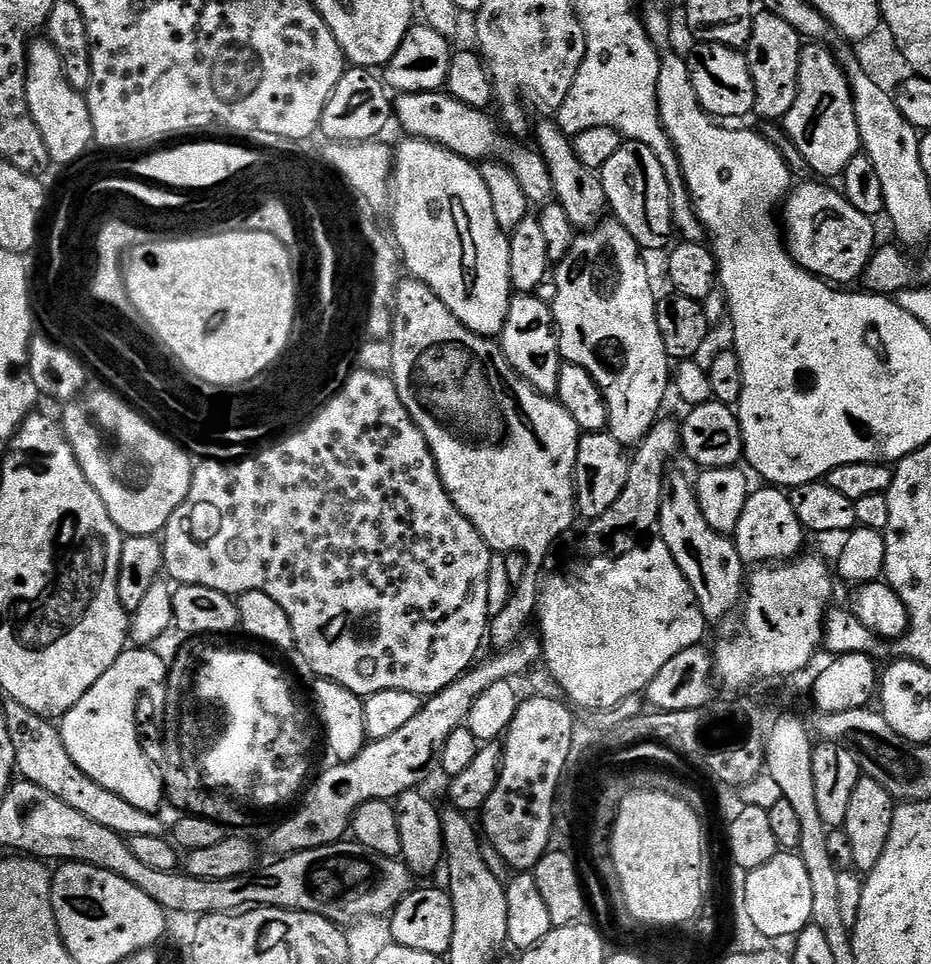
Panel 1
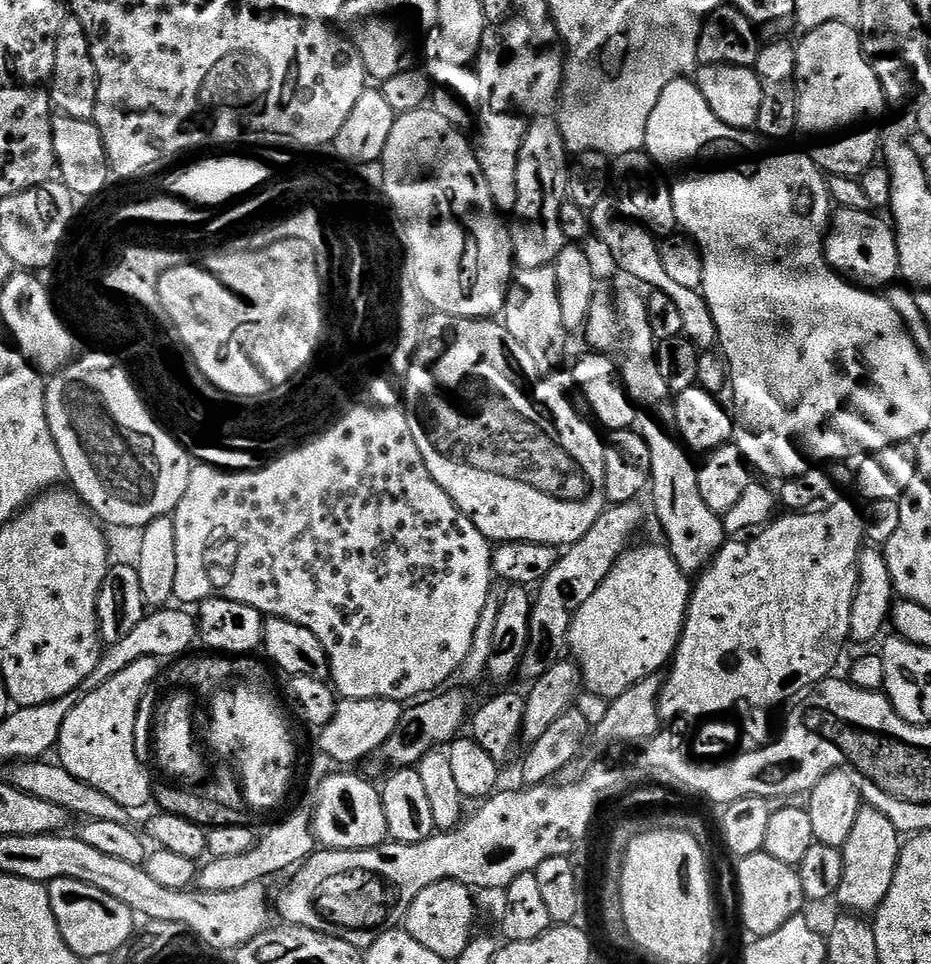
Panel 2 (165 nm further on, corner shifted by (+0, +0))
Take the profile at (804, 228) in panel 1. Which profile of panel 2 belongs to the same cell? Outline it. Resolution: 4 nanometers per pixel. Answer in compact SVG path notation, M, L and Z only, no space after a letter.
M844 208L833 215L828 235L824 237L824 257L828 260L829 268L849 281L868 290L880 290L880 287L883 289L891 285L899 277L898 242L895 227L885 217L885 221L880 217L883 215L867 211Z

